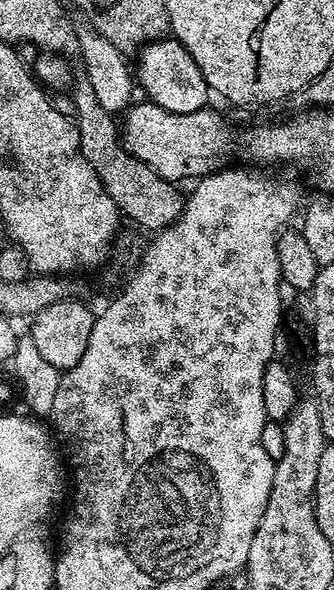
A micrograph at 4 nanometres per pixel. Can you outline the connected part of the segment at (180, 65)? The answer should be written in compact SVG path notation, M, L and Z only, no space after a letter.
M174 37L160 38L158 42L149 42L138 51L137 86L144 90L146 101L157 104L169 112L197 112L208 105L207 81L201 76L201 68L193 64L193 56Z

